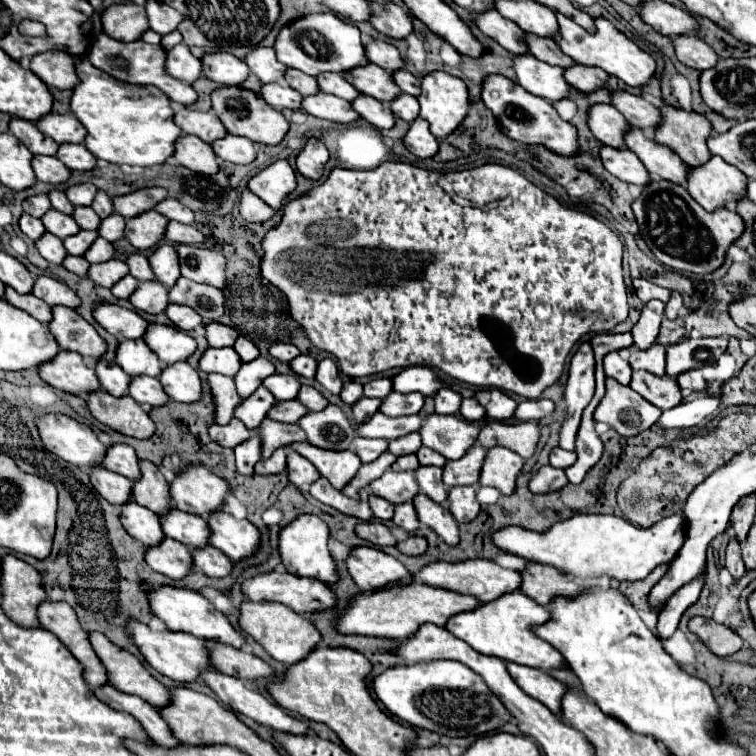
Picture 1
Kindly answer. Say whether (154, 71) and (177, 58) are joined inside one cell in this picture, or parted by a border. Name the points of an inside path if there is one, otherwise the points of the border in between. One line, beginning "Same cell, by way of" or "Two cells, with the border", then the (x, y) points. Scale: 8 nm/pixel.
Two cells, with the border (167, 51), (167, 60), (165, 63), (166, 72), (169, 72), (170, 76), (173, 76), (174, 78), (181, 80), (182, 82), (192, 85)

